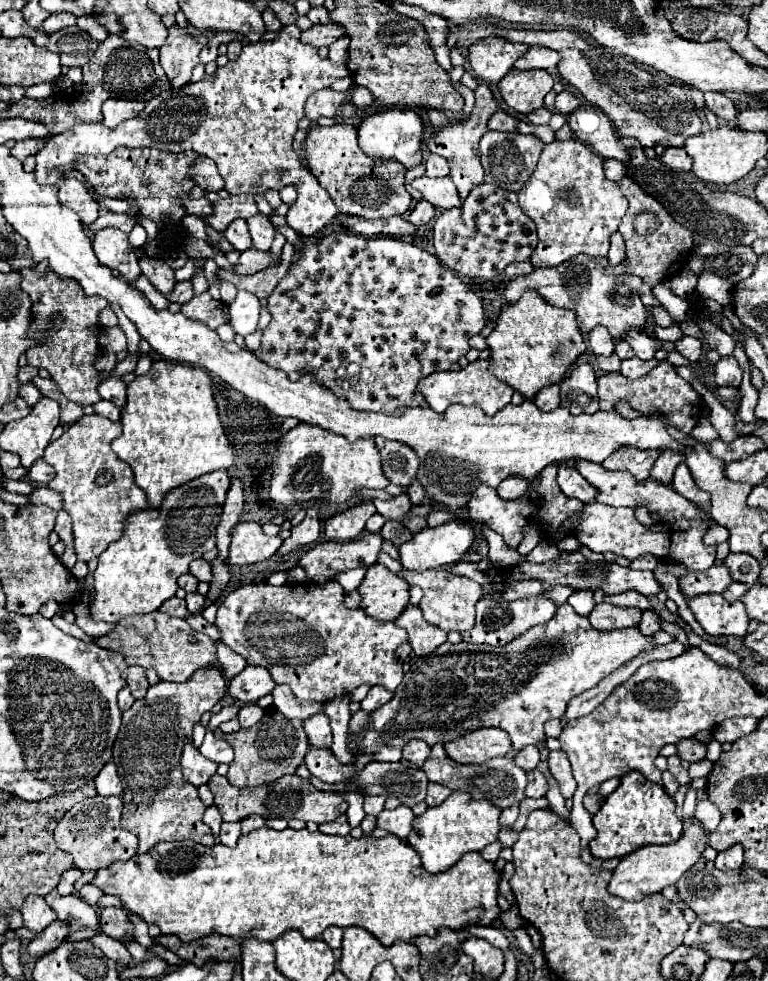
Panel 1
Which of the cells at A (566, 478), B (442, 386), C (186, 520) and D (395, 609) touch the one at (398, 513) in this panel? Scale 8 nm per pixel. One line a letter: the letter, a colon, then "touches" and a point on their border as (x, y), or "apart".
A: apart
B: apart
C: apart
D: apart

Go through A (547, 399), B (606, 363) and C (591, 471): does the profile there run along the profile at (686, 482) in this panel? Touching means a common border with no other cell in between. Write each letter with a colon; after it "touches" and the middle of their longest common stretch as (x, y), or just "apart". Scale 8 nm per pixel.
A: apart
B: apart
C: touches (685, 497)

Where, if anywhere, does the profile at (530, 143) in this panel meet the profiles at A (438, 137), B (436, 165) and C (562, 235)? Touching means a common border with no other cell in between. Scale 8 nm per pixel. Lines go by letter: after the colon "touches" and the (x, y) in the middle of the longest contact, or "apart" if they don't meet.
A: touches (480, 156)
B: apart
C: touches (533, 171)

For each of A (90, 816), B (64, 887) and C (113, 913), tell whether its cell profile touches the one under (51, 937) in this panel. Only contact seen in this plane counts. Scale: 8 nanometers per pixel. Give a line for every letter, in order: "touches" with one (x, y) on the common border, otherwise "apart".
A: apart
B: apart
C: apart

